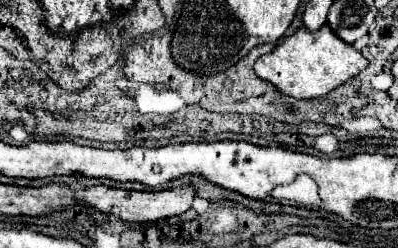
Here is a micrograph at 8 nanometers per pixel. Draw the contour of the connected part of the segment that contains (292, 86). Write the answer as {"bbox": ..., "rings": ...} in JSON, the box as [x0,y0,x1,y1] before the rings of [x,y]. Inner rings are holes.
{"bbox":[255,24,367,98],"rings":[[[325,24],[317,32],[299,28],[293,36],[285,38],[271,54],[263,54],[255,62],[255,72],[259,78],[271,82],[279,92],[293,98],[319,98],[341,86],[349,78],[357,76],[367,68],[367,58],[353,46],[337,40]]]}

